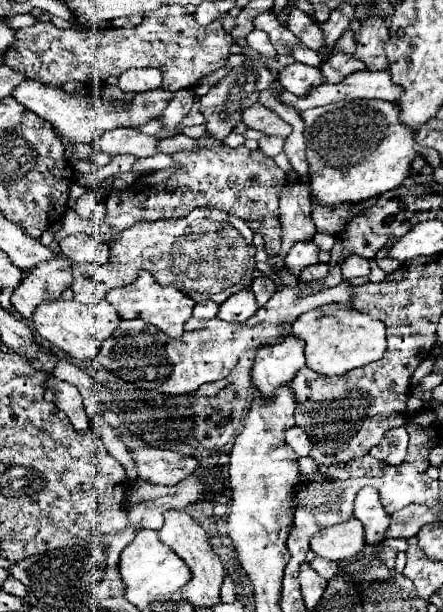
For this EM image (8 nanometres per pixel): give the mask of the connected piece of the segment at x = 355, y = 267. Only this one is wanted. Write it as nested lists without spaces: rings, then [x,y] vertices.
[[[350,256],[342,264],[342,276],[344,276],[344,280],[352,280],[352,278],[358,278],[358,276],[366,278],[368,274],[370,274],[370,264],[362,256]]]

